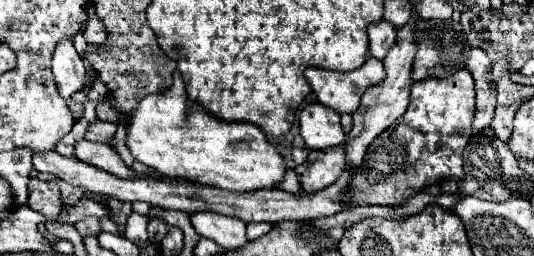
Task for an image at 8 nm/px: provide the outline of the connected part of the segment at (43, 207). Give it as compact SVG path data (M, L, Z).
M31 178L29 182L29 202L27 202L35 212L45 214L49 220L61 210L59 202L59 188L51 182L43 182L39 178Z

